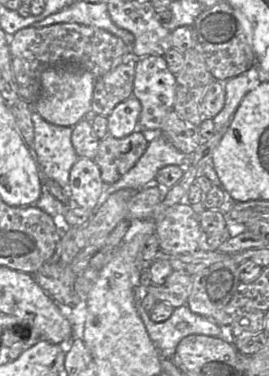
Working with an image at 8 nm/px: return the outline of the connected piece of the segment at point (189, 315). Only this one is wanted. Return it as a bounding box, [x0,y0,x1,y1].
[139,303,234,359]

